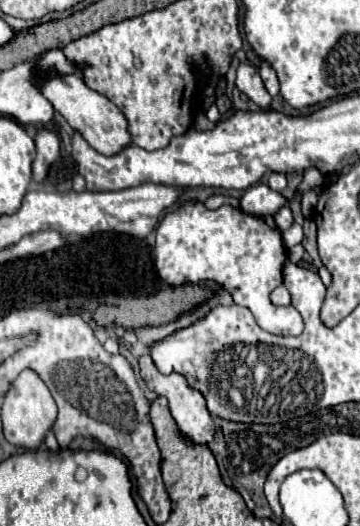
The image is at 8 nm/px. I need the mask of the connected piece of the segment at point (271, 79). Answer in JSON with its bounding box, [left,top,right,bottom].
[261,61,279,95]

